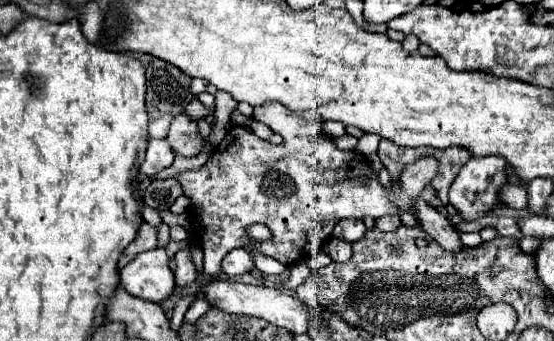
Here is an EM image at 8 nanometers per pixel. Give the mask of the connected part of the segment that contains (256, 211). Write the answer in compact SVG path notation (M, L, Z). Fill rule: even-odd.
M265 103L255 107L253 117L267 123L273 133L279 133L283 145L273 145L259 139L253 131L233 125L205 167L177 175L185 195L191 199L195 237L205 253L203 265L207 275L219 275L223 257L235 247L249 245L283 265L293 265L317 253L331 237L337 221L365 219L367 215L379 219L397 213L397 205L387 201L385 187L379 183L377 171L367 157L363 161L355 151L343 151L337 163L321 165L315 155L317 139L311 137L321 141L323 127L313 111L289 111L281 103ZM253 223L267 225L271 239L253 243L247 237L247 227Z

